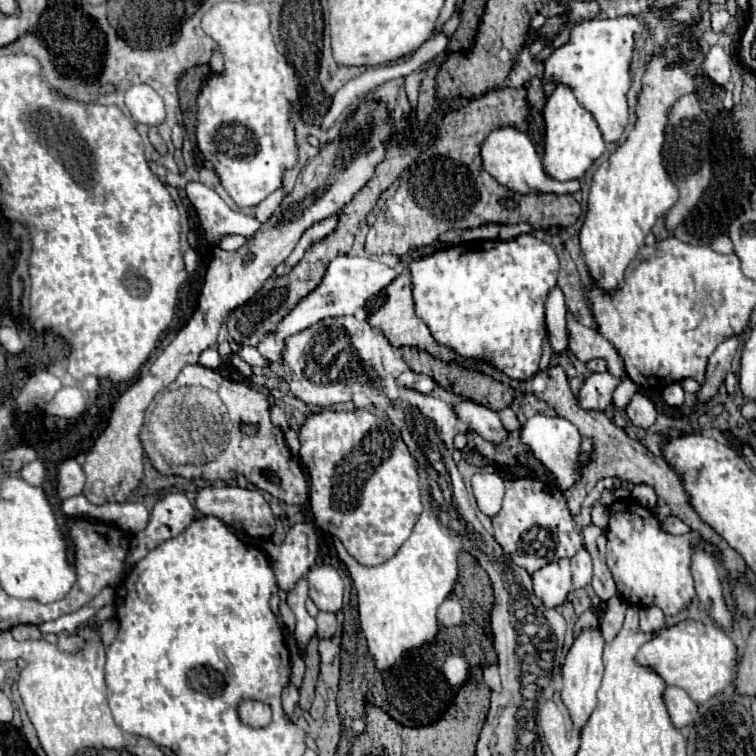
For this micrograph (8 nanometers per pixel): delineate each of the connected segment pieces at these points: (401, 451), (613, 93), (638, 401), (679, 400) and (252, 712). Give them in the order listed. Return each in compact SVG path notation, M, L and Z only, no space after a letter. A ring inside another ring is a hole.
M366 409L354 411L320 411L310 415L300 427L300 461L308 469L310 477L310 509L314 515L313 524L317 531L338 537L346 551L364 567L376 567L402 547L410 537L414 523L422 513L418 471L416 461L410 455L400 429Z
M614 17L614 19L592 19L572 27L568 45L560 47L544 63L544 79L556 85L566 85L576 95L578 103L594 117L606 143L614 143L624 133L628 123L626 91L630 81L630 57L632 37L642 33L644 25L636 17Z
M636 393L630 401L630 405L626 407L626 415L628 415L632 425L648 429L656 421L658 413L656 413L654 403L648 397L644 397L642 393Z
M672 383L664 389L664 401L670 405L670 407L682 407L684 403L684 391L680 387L680 383Z
M244 701L240 705L240 715L242 715L244 723L254 725L254 727L264 727L272 719L270 707L266 703L260 703L260 701Z

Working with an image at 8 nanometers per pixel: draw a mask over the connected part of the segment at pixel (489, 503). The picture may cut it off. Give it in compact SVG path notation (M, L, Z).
M478 473L472 477L472 491L478 501L478 507L484 515L496 517L502 509L504 483L494 473Z

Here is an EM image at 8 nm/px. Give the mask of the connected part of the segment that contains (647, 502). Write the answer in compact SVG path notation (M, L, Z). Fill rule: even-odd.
M642 483L640 489L632 489L632 499L638 501L638 503L640 503L642 507L646 507L646 509L654 509L658 495L656 495L656 491L654 491L652 487L648 487L648 485Z

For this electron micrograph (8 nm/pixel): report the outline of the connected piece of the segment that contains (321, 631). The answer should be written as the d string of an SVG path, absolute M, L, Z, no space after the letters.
M320 611L316 615L316 623L318 623L318 637L320 639L330 639L336 631L336 615L334 613L324 613Z

